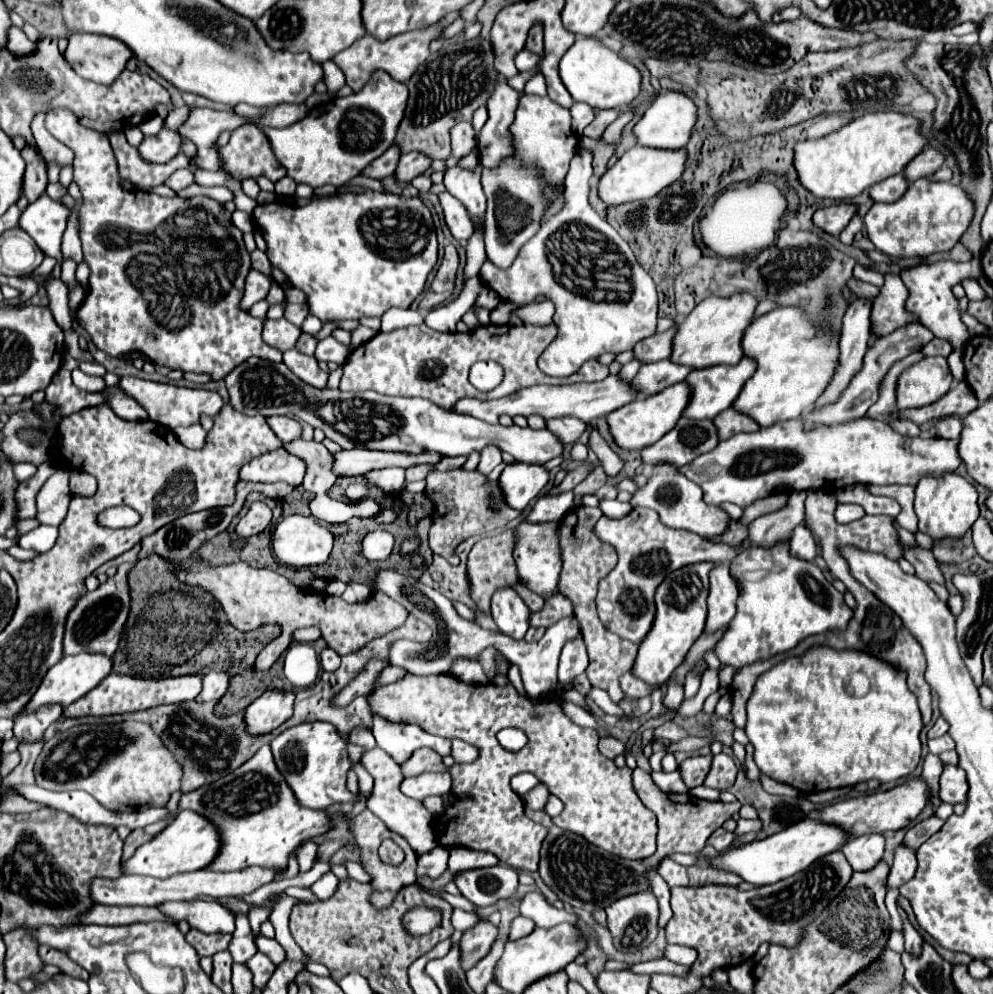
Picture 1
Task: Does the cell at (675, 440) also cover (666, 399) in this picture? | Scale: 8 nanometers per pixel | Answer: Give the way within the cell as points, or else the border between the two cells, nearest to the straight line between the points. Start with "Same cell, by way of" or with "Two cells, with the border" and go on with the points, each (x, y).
Two cells, with the border (640, 451), (661, 440), (683, 417)

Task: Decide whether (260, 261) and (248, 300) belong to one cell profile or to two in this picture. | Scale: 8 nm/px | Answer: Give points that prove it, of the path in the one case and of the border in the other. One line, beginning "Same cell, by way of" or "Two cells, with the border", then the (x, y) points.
Two cells, with the border (252, 269), (257, 269), (267, 274)

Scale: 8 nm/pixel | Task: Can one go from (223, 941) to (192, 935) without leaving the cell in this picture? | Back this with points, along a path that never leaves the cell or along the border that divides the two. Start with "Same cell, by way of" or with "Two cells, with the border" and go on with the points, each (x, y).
Same cell, by way of (208, 940)

